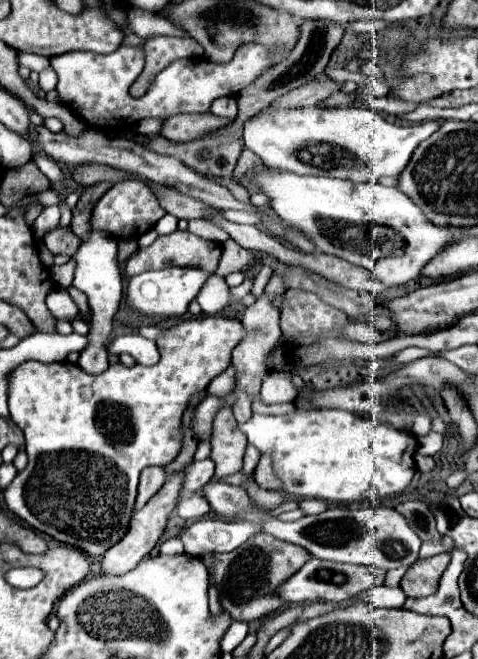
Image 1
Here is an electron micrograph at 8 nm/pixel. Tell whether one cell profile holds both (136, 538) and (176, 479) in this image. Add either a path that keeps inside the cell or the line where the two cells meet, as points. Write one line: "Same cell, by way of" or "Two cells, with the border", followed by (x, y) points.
Same cell, by way of (153, 519)

